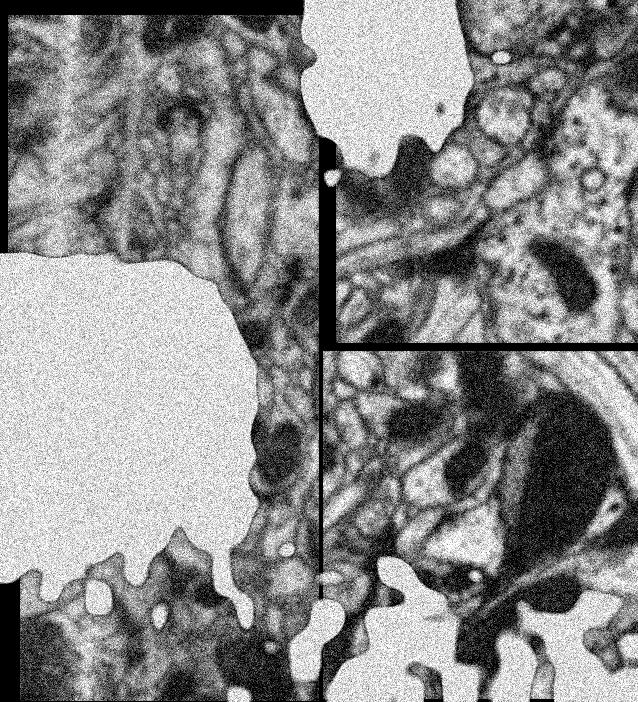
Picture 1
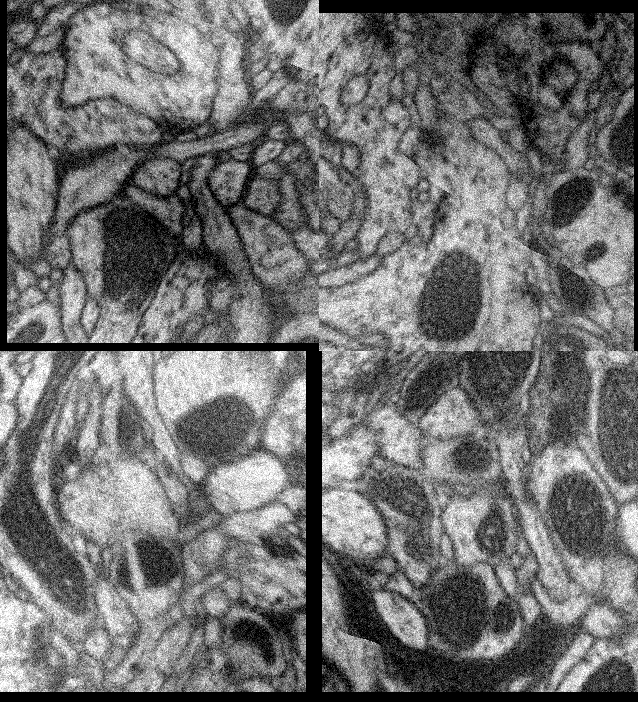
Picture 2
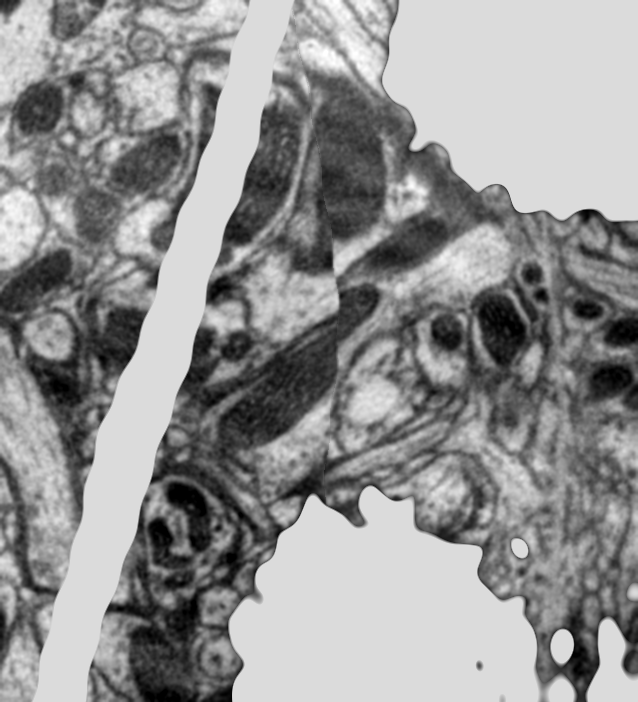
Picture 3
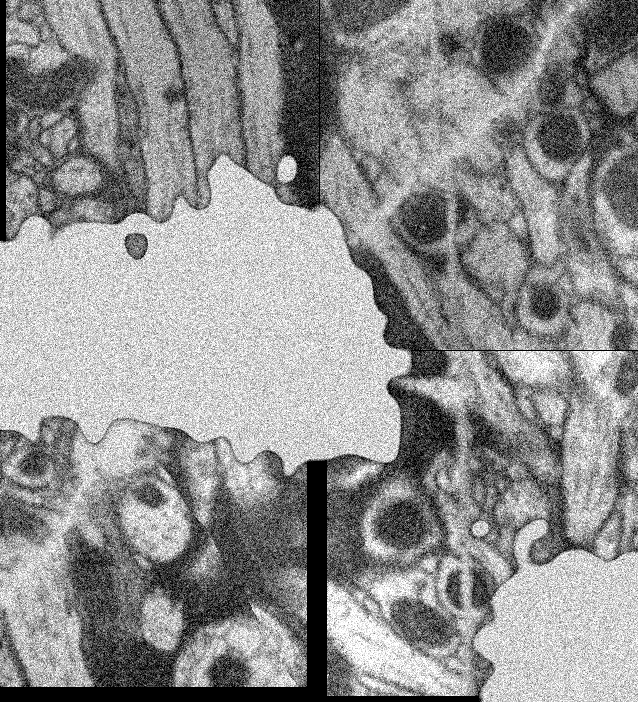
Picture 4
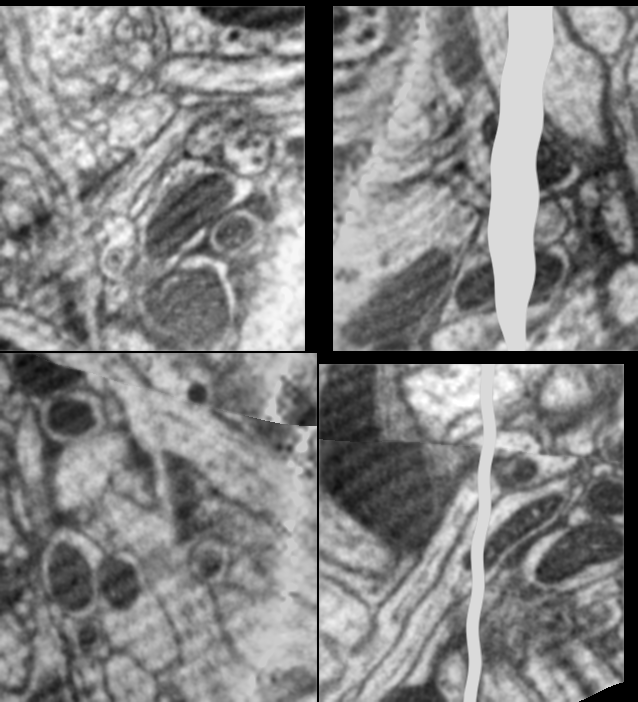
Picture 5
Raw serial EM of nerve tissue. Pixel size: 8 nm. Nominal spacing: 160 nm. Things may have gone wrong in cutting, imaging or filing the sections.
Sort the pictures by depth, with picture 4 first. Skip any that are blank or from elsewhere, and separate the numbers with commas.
4, 5, 1, 3, 2

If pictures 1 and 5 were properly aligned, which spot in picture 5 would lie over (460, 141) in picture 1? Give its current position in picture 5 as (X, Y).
(426, 92)

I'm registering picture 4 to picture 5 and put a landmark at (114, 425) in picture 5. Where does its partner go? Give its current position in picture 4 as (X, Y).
(489, 272)

